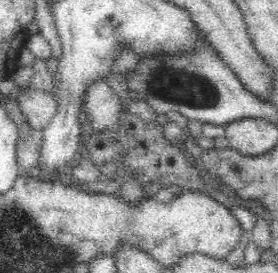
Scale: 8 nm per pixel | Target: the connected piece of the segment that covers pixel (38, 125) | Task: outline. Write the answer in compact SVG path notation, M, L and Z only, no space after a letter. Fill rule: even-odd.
M35 88L21 90L17 94L18 105L26 122L34 131L42 131L53 118L57 103L52 91L45 93Z

